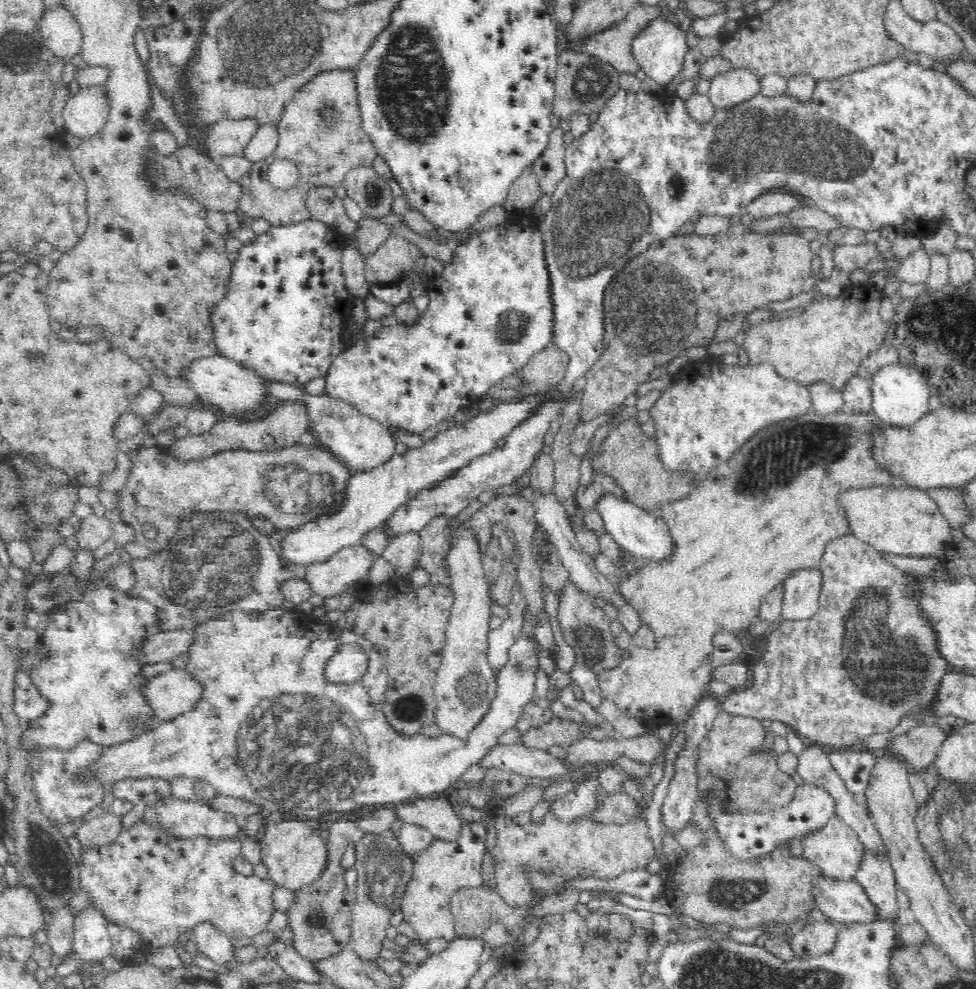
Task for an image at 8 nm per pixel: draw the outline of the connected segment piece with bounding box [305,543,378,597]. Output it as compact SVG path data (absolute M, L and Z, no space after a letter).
M363 543L344 546L324 562L307 565L305 579L315 594L322 597L339 596L370 572L374 557L378 558Z

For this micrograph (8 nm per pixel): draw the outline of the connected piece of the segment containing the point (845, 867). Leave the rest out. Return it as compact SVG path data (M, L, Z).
M834 815L830 821L818 831L807 833L801 840L804 858L821 868L824 875L833 879L849 880L855 877L856 868L863 858L863 845L856 832Z

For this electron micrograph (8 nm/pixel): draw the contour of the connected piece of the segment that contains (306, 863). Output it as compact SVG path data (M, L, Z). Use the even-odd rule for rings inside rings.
M280 811L264 816L266 830L261 843L261 862L266 865L275 886L294 892L319 878L327 864L327 844L306 820L292 820L290 817Z

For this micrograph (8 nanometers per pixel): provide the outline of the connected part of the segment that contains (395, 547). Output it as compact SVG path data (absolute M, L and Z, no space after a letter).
M408 530L404 534L391 536L380 556L392 565L395 577L406 579L408 574L417 567L420 548L419 533Z

